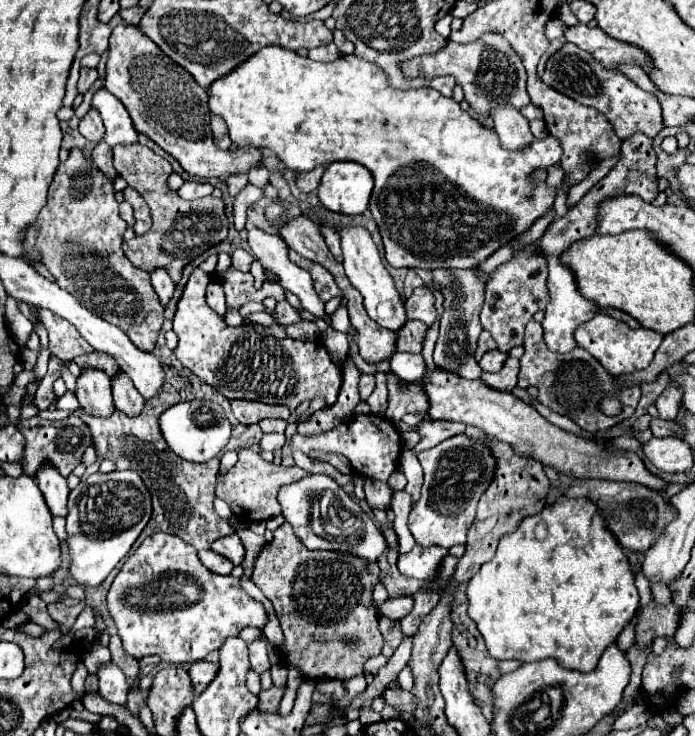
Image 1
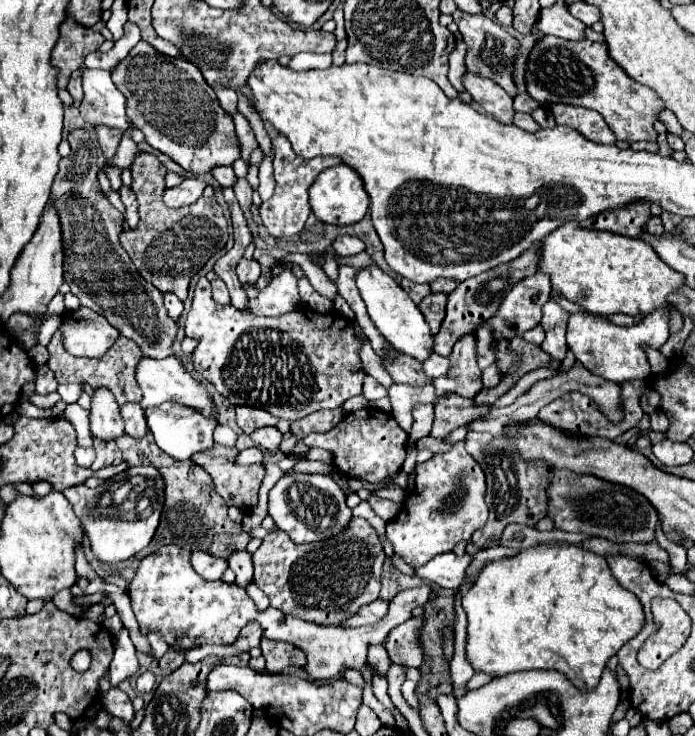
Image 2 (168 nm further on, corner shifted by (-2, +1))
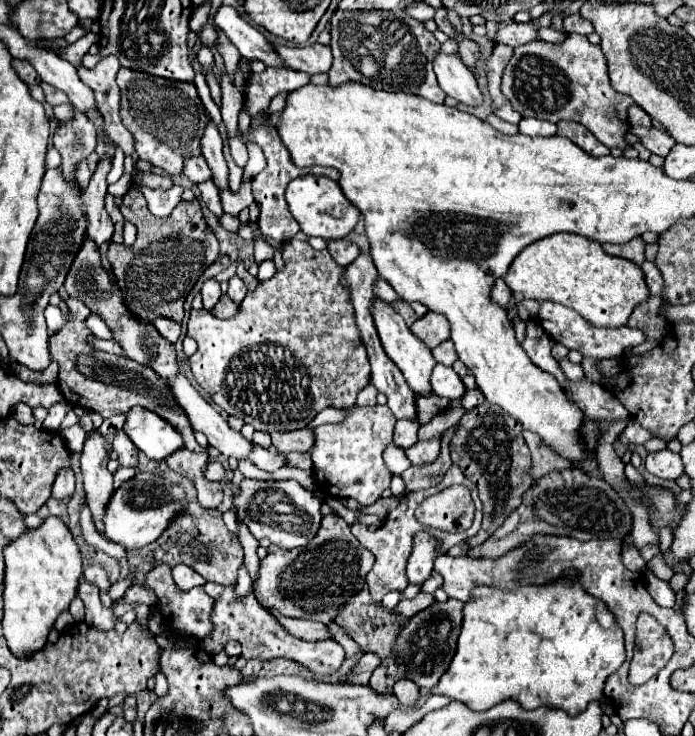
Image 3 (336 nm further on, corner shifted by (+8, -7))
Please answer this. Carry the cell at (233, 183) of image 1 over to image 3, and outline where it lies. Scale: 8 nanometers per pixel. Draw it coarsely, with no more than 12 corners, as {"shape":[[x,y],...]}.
{"shape":[[188,157],[184,175],[194,183],[212,179],[204,157]]}

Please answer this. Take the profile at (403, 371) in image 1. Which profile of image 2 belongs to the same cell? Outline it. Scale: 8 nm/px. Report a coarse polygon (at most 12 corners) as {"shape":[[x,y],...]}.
{"shape":[[432,353],[422,361],[422,371],[428,377],[448,373],[448,359]]}

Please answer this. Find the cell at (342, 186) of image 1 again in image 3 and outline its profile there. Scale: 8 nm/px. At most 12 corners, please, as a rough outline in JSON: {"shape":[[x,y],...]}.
{"shape":[[328,177],[290,181],[288,209],[308,237],[346,237],[360,211]]}

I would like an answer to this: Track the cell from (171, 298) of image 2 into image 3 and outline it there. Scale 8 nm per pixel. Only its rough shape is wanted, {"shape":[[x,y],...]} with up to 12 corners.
{"shape":[[158,317],[154,327],[166,341],[176,343],[180,323]]}

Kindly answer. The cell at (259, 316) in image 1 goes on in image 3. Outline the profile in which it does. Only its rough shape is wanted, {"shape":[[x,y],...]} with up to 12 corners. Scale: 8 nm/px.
{"shape":[[212,179],[198,183],[202,201],[212,213],[224,213]]}

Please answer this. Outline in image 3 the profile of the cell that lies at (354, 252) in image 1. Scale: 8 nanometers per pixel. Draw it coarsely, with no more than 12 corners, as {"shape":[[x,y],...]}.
{"shape":[[386,301],[374,323],[386,355],[408,387],[432,395],[432,351]]}

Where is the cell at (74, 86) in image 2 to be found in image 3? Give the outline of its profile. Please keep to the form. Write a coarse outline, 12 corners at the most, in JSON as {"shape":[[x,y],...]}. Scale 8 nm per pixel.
{"shape":[[40,83],[46,103],[68,103],[66,93],[60,89]]}

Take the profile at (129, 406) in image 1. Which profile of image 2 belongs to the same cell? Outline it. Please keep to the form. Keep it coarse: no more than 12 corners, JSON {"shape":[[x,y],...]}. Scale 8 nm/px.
{"shape":[[138,403],[122,409],[126,433],[142,437],[144,425],[144,409]]}

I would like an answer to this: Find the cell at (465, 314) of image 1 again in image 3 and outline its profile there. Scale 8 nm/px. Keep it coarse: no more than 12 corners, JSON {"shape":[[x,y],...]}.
{"shape":[[460,399],[452,401],[428,425],[420,427],[418,439],[442,439],[450,427],[458,425],[466,411]]}

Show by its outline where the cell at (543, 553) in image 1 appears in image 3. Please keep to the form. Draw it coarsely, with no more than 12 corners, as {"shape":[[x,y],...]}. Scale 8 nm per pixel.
{"shape":[[576,577],[476,587],[434,689],[578,715],[624,635]]}

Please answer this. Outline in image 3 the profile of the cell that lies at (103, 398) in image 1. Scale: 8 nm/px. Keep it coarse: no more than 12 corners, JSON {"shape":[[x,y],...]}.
{"shape":[[88,433],[82,451],[84,499],[102,535],[114,495],[108,443]]}

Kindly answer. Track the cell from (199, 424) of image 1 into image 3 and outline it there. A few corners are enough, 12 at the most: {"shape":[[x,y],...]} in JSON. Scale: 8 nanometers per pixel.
{"shape":[[142,407],[126,413],[122,431],[156,461],[182,447],[180,433]]}

